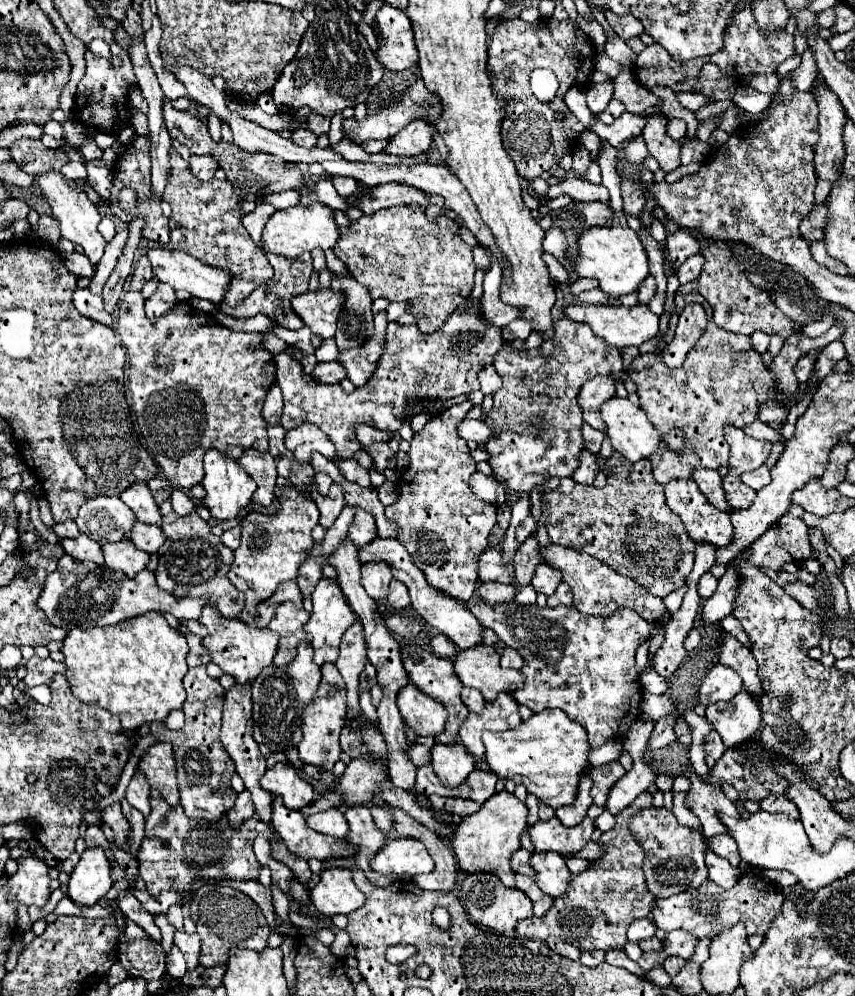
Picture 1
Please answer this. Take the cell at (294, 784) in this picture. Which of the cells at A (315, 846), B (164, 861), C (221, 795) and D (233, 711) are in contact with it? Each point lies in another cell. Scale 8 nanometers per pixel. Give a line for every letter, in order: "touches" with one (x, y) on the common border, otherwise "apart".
A: touches (284, 803)
B: apart
C: apart
D: touches (261, 786)

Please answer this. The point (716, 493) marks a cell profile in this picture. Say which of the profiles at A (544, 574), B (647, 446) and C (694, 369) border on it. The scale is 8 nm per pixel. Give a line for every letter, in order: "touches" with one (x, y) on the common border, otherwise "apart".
A: apart
B: apart
C: touches (703, 468)

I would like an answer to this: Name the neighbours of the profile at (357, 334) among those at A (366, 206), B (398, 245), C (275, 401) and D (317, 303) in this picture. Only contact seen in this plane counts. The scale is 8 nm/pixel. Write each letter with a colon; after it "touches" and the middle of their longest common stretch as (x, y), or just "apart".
A: apart
B: touches (363, 285)
C: apart
D: touches (341, 310)

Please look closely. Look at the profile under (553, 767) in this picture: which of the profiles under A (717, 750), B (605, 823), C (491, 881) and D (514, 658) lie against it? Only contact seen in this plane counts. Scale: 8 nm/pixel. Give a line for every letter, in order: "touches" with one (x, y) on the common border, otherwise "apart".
A: apart
B: apart
C: apart
D: apart

